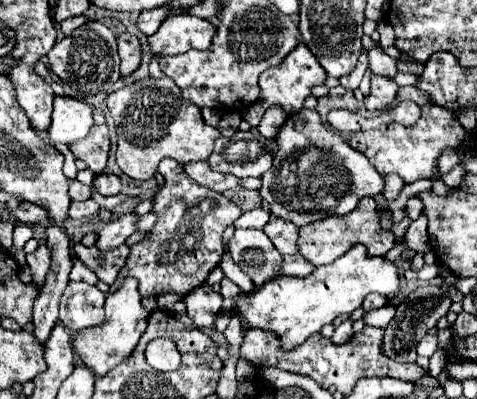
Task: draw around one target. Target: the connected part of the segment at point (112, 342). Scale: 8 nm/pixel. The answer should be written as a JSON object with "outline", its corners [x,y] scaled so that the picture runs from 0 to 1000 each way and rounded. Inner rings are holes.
{"outline":[[[264,692],[256,702],[256,717],[243,732],[231,732],[222,742],[222,802],[205,822],[189,822],[180,832],[159,832],[155,837],[155,877],[168,892],[168,902],[189,917],[201,942],[222,937],[231,922],[239,922],[247,907],[256,907],[289,862],[298,832],[306,827],[310,807],[310,782],[298,767],[298,742],[289,732],[289,702]]]}

